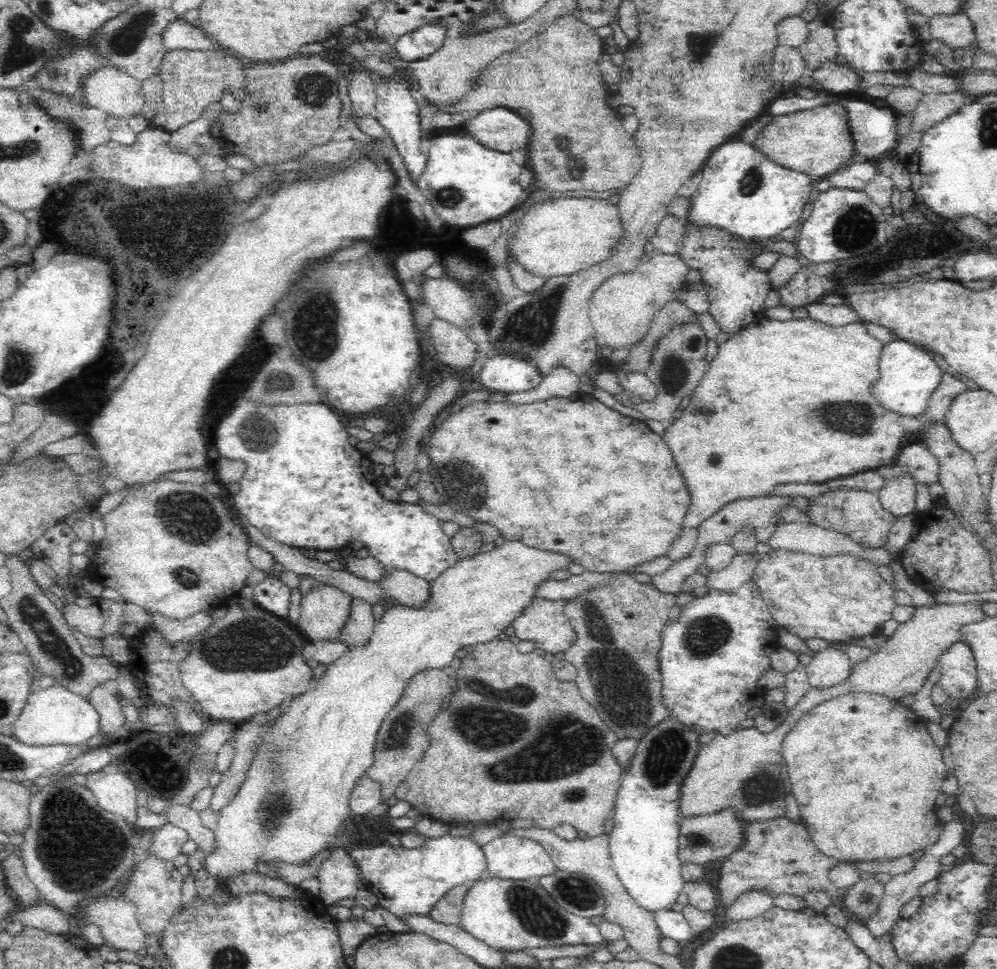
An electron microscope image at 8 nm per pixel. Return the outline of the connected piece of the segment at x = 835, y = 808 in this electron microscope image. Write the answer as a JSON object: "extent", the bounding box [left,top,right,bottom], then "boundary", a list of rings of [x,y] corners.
{"extent":[782,690,948,861],"boundary":[[[852,690],[844,694],[836,694],[828,700],[822,700],[812,710],[804,713],[796,724],[786,733],[782,745],[782,754],[785,766],[786,783],[789,791],[797,800],[803,825],[813,837],[814,845],[822,853],[838,860],[850,861],[874,861],[884,859],[896,859],[903,855],[911,855],[917,850],[924,849],[936,840],[938,834],[938,819],[935,800],[941,793],[941,786],[948,776],[943,763],[940,747],[936,746],[934,740],[926,729],[925,720],[916,715],[909,707],[902,706],[897,700],[892,700],[885,694],[879,692],[868,692],[867,690]]]}

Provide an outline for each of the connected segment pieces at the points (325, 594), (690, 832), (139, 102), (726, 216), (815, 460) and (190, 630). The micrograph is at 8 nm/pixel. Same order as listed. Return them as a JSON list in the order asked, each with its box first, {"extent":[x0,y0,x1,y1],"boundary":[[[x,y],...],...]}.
[{"extent":[299,579,352,640],"boundary":[[[307,579],[299,605],[299,628],[310,640],[336,638],[346,622],[352,596],[344,589]]]},{"extent":[680,806,758,863],"boundary":[[[724,806],[708,814],[688,814],[681,818],[680,825],[680,861],[682,863],[708,863],[730,857],[742,850],[747,841],[747,828],[758,820],[749,820],[735,806]]]},{"extent":[78,63,144,119],"boundary":[[[111,63],[98,64],[94,70],[86,72],[80,78],[80,88],[78,90],[80,90],[85,102],[104,110],[106,114],[111,114],[112,116],[125,116],[129,119],[133,115],[141,114],[143,109],[144,91],[141,87],[141,81],[130,76],[126,70]]]},{"extent":[688,133,812,238],"boundary":[[[740,133],[727,138],[724,144],[713,148],[710,156],[702,164],[697,178],[699,186],[690,196],[691,211],[688,219],[725,226],[734,234],[741,234],[745,238],[780,236],[782,230],[798,221],[804,206],[810,202],[808,196],[812,190],[810,175],[776,162],[767,155],[767,152],[758,148],[755,141],[752,143],[742,141]]]},{"extent":[663,315,907,526],"boundary":[[[761,315],[752,324],[746,326],[744,330],[738,330],[738,332],[732,333],[731,338],[722,342],[717,347],[718,353],[710,360],[703,380],[700,380],[696,389],[687,396],[687,399],[690,400],[688,406],[682,412],[679,412],[681,417],[676,419],[665,430],[663,435],[664,441],[672,449],[673,457],[687,480],[692,497],[692,506],[688,510],[688,518],[686,518],[685,526],[700,525],[704,520],[714,515],[724,504],[730,502],[730,500],[746,498],[748,496],[760,496],[760,494],[767,494],[774,491],[776,484],[780,484],[780,482],[806,482],[808,484],[808,482],[822,483],[834,478],[844,478],[847,474],[866,470],[866,468],[882,468],[884,464],[890,464],[900,453],[900,444],[902,444],[902,440],[904,440],[904,436],[907,434],[900,425],[900,415],[884,410],[872,398],[872,394],[870,394],[869,387],[879,374],[878,358],[880,356],[882,343],[868,333],[863,322],[844,324],[844,326],[830,326],[811,316],[804,319],[794,317],[787,321],[780,321],[768,319],[767,316]]]},{"extent":[151,610,214,642],"boundary":[[[206,610],[198,611],[183,619],[168,618],[168,616],[160,614],[160,612],[153,612],[151,617],[152,627],[162,630],[168,642],[196,637],[214,622],[212,616]]]}]

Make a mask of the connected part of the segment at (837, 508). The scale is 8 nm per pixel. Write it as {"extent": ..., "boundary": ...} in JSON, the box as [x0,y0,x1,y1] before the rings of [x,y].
{"extent":[804,484,898,549],"boundary":[[[840,484],[838,488],[830,488],[818,496],[804,498],[804,501],[807,502],[804,512],[812,523],[822,528],[837,530],[864,549],[880,548],[898,520],[898,517],[884,508],[878,491],[867,488],[845,488]]]}

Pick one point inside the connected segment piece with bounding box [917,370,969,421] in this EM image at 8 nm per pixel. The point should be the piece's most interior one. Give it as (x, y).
(950, 386)

